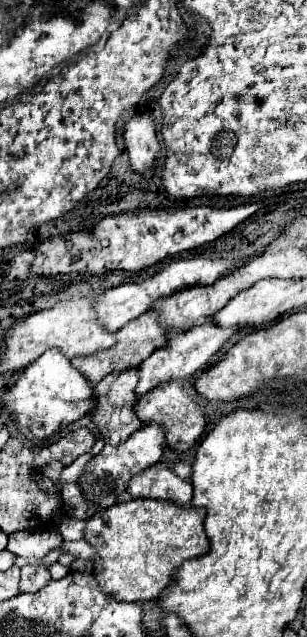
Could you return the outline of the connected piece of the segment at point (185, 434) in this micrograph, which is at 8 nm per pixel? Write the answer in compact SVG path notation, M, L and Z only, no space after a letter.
M170 381L170 383L158 385L156 389L142 395L134 403L134 411L136 411L138 419L142 421L142 425L150 425L150 423L162 425L166 429L166 445L176 453L190 451L206 427L204 411L196 403L196 397L192 395L192 391L186 391L184 381Z

